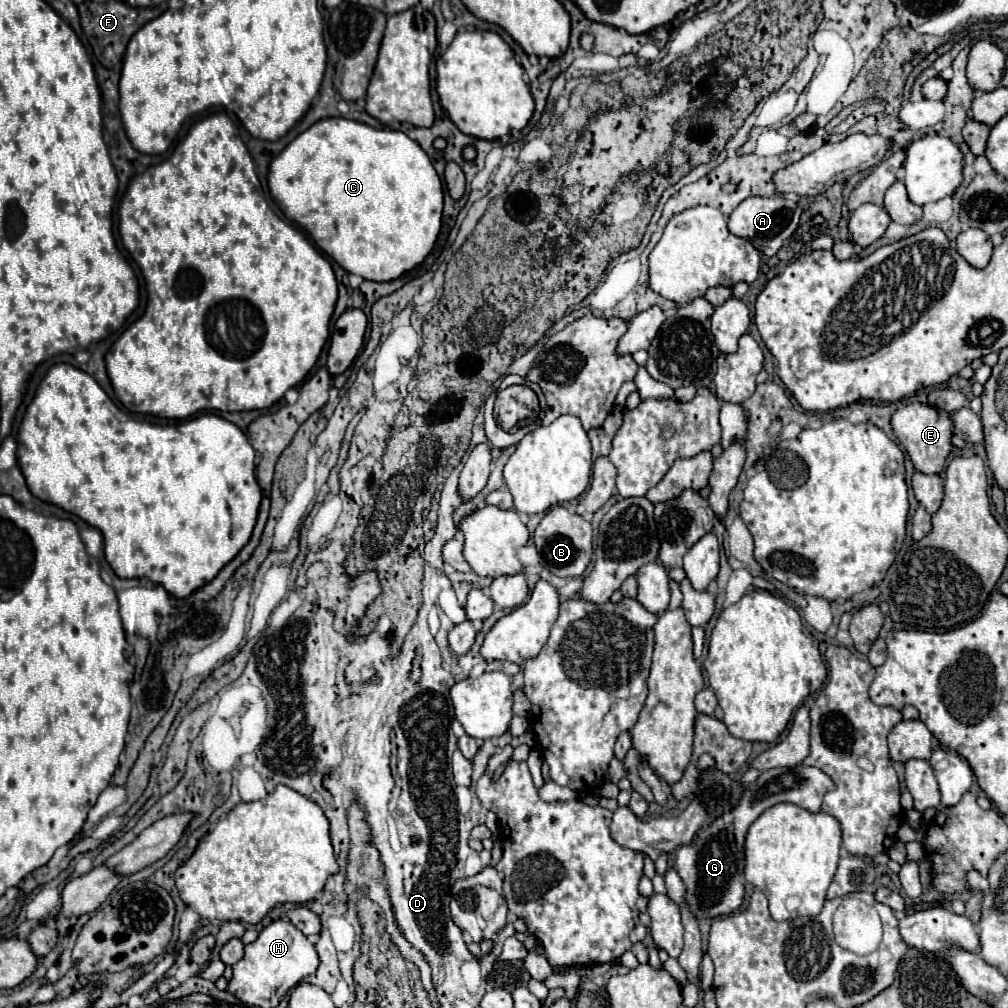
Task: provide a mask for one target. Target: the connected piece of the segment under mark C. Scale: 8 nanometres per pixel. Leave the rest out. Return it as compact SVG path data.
M327 118L321 122L315 122L309 130L305 130L303 134L299 134L271 164L269 164L269 192L273 196L273 200L279 202L281 212L285 214L287 220L295 222L297 226L301 226L303 230L307 230L307 234L313 238L313 242L317 247L330 256L343 270L347 270L349 274L359 274L365 280L373 280L373 282L391 282L397 280L399 276L411 272L413 268L417 268L419 264L423 264L423 260L429 256L429 252L433 250L439 230L442 227L443 212L443 186L439 180L429 156L425 154L425 150L411 140L407 134L403 132L395 132L395 130L375 130L367 124L355 122L355 120L347 120L347 118Z

